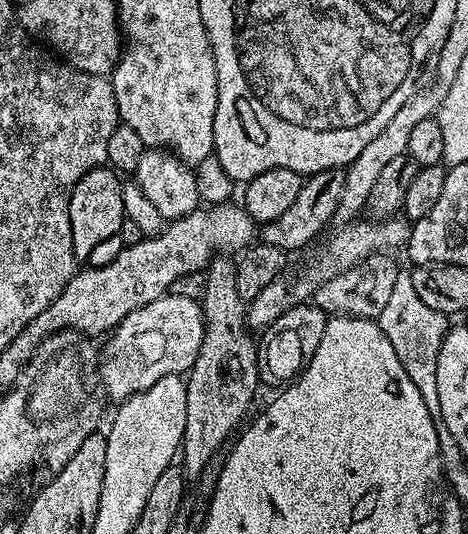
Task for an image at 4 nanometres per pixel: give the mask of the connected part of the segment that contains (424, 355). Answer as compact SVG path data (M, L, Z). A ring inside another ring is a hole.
M406 268L399 269L396 283L392 288L391 297L376 322L381 326L385 336L392 343L396 356L405 367L405 373L412 379L412 384L424 398L429 414L435 420L440 418L440 402L436 385L436 358L439 357L440 346L450 329L449 319L442 312L431 310L417 297L413 290L411 271Z

